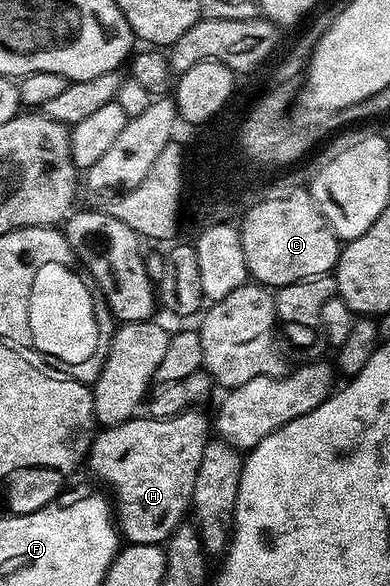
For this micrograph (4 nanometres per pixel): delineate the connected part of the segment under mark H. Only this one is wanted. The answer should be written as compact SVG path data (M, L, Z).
M193 408L183 410L173 418L133 416L122 424L101 429L93 437L92 449L86 459L87 465L92 465L93 472L112 489L110 498L114 503L114 518L118 523L119 533L129 543L155 546L167 543L171 534L185 521L192 505L194 476L198 476L202 452L210 441L210 418L204 412L203 409Z

